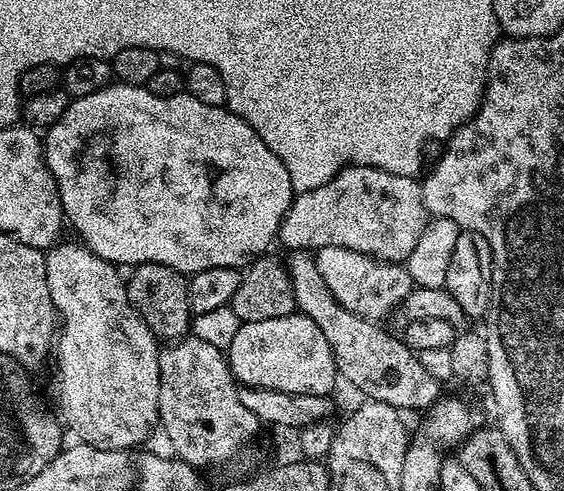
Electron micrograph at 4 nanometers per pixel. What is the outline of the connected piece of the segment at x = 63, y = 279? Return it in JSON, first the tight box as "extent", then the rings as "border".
{"extent":[46,242,161,451],"border":[[[60,242],[46,252],[49,293],[53,297],[53,305],[61,320],[57,351],[59,347],[60,353],[63,354],[59,359],[59,379],[63,382],[62,414],[65,419],[67,414],[66,422],[71,422],[83,434],[80,436],[95,447],[114,451],[135,449],[138,448],[135,447],[138,443],[143,443],[150,437],[151,430],[157,427],[161,419],[161,343],[155,340],[150,325],[139,316],[140,308],[133,302],[132,292],[125,279],[119,276],[120,268],[92,253],[82,242],[74,242]]]}

